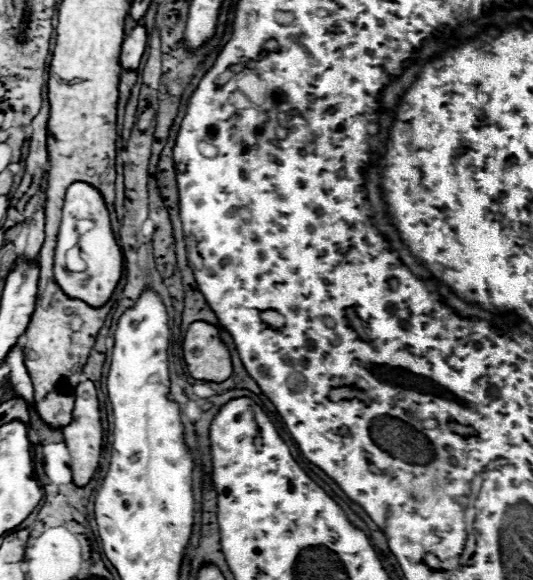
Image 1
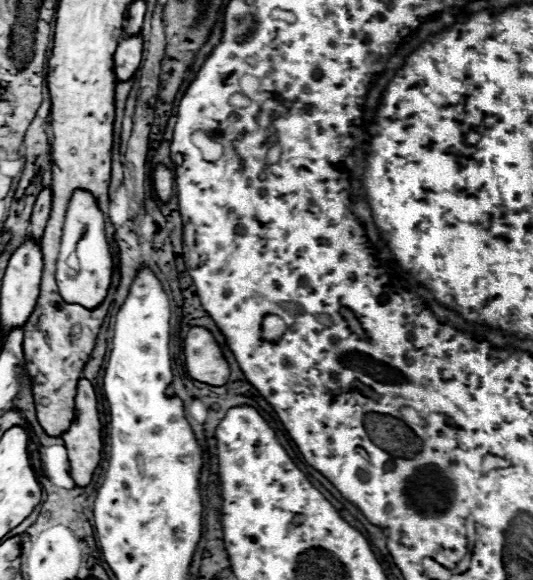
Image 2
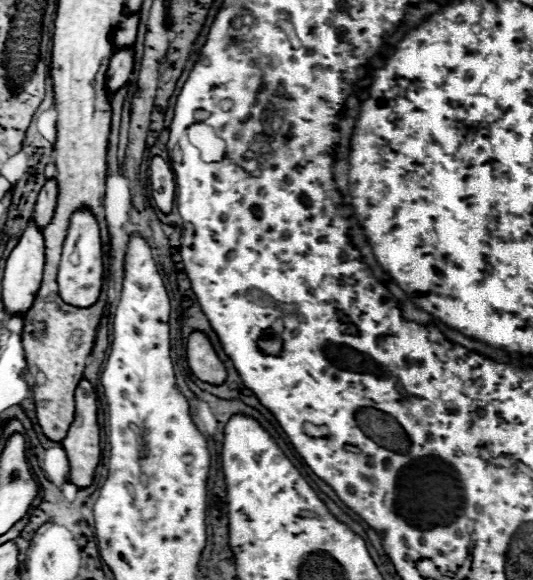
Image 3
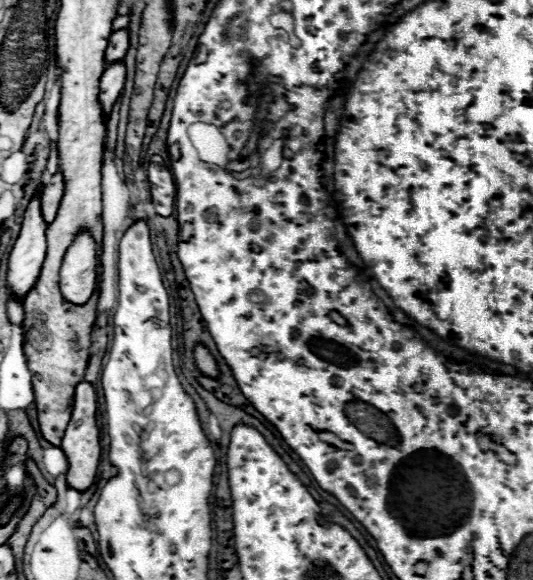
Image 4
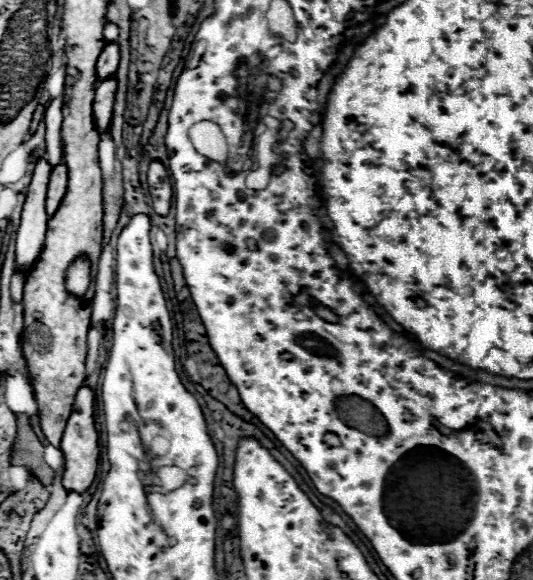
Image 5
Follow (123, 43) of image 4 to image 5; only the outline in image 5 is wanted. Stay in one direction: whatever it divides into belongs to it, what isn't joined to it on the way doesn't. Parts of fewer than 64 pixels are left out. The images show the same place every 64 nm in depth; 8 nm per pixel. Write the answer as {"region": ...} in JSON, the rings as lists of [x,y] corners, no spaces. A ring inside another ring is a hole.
{"region":[[[108,44],[102,54],[98,56],[96,62],[96,84],[100,84],[100,80],[106,80],[108,76],[112,76],[118,68],[118,60],[120,60],[120,52],[118,52],[118,44]]]}

